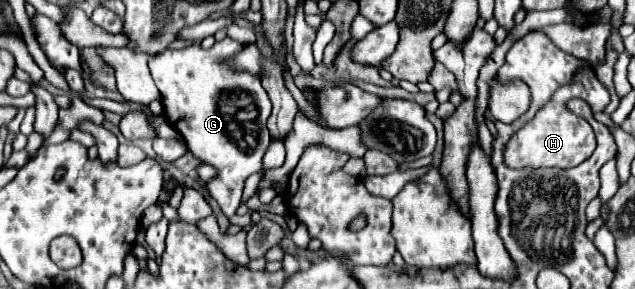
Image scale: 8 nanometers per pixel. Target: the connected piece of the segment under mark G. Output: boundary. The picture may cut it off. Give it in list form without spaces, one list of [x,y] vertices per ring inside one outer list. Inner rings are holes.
[[[224,38],[210,50],[200,46],[164,50],[148,62],[152,78],[160,90],[168,124],[182,134],[188,152],[196,160],[216,168],[216,176],[206,182],[206,188],[228,218],[236,214],[246,178],[256,172],[262,172],[264,176],[262,158],[270,144],[266,128],[270,98],[258,76],[250,72],[236,72],[228,66],[228,60],[232,60],[238,50],[242,50],[242,44]]]

